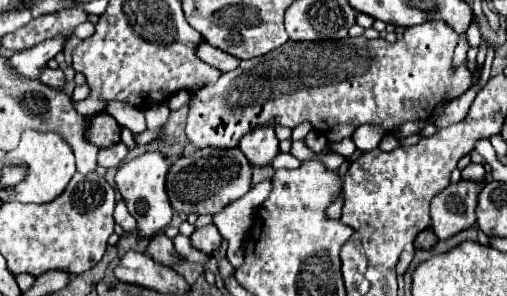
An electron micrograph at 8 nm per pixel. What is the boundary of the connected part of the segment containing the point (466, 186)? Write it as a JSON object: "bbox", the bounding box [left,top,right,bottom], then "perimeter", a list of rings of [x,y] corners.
{"bbox":[431,180,485,238],"perimeter":[[[459,180],[431,200],[431,226],[437,238],[449,238],[477,222],[477,196],[485,182]]]}

